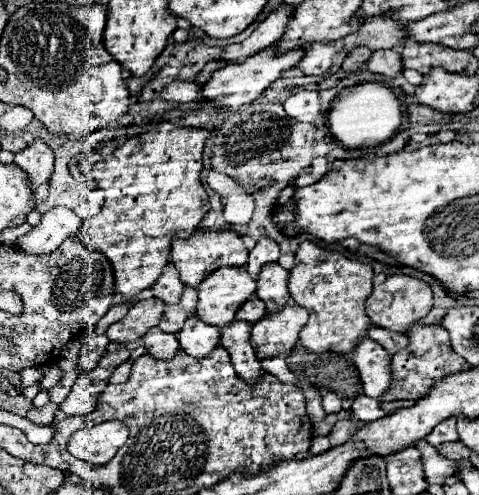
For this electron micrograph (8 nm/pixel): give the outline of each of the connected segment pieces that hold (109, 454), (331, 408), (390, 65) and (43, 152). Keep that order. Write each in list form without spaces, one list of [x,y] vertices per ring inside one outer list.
[[[104,422],[74,433],[68,443],[68,451],[74,457],[91,465],[108,464],[118,448],[128,438],[128,428],[122,422]]]
[[[324,392],[324,396],[322,396],[322,406],[324,406],[324,412],[326,412],[326,414],[338,414],[338,412],[342,410],[340,398],[338,398],[338,394],[334,394],[334,392]]]
[[[398,48],[390,50],[380,50],[372,54],[372,60],[368,62],[368,70],[374,74],[382,74],[386,78],[396,78],[404,66],[402,66],[402,56]]]
[[[34,140],[24,152],[18,152],[14,156],[14,164],[26,172],[30,188],[36,190],[40,184],[46,184],[50,180],[54,170],[54,154],[42,140]]]

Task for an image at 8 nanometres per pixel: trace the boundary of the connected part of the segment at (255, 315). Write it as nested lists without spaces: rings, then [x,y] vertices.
[[[252,296],[252,300],[248,300],[248,304],[244,304],[244,308],[240,308],[240,312],[236,314],[236,320],[244,320],[244,322],[258,322],[260,318],[264,318],[266,308],[264,302],[258,296]]]

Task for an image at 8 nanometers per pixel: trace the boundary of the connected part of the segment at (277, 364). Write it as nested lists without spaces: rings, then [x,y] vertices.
[[[276,356],[276,358],[268,358],[268,360],[260,360],[260,362],[264,364],[266,372],[274,374],[274,376],[276,376],[278,380],[282,380],[284,384],[294,384],[294,386],[298,386],[298,380],[296,380],[296,376],[290,372],[290,368],[286,366],[284,356]]]

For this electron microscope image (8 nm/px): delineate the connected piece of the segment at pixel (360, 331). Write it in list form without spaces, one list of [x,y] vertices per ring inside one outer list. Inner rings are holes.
[[[312,242],[300,244],[288,288],[292,300],[310,312],[310,320],[300,332],[300,342],[308,352],[350,354],[356,344],[366,338],[372,322],[368,320],[364,302],[372,292],[372,276],[374,272],[368,264],[344,258],[338,252],[322,250]]]

